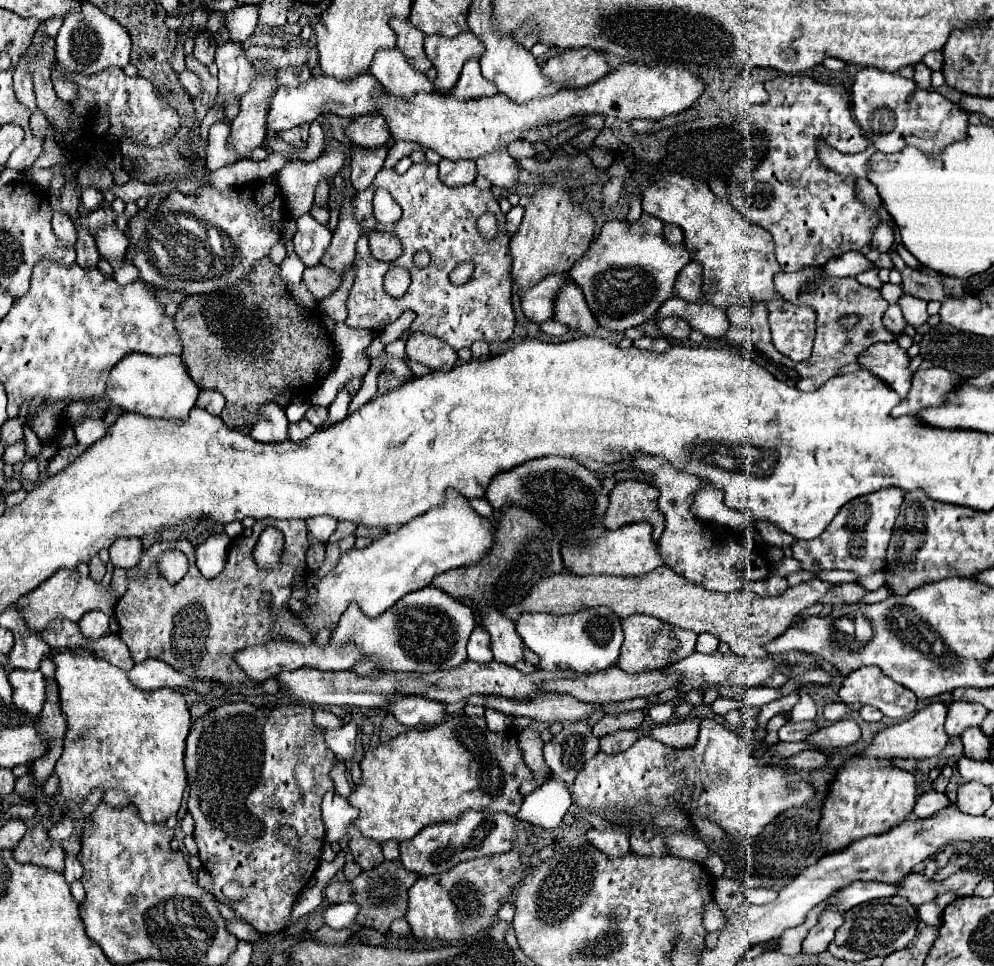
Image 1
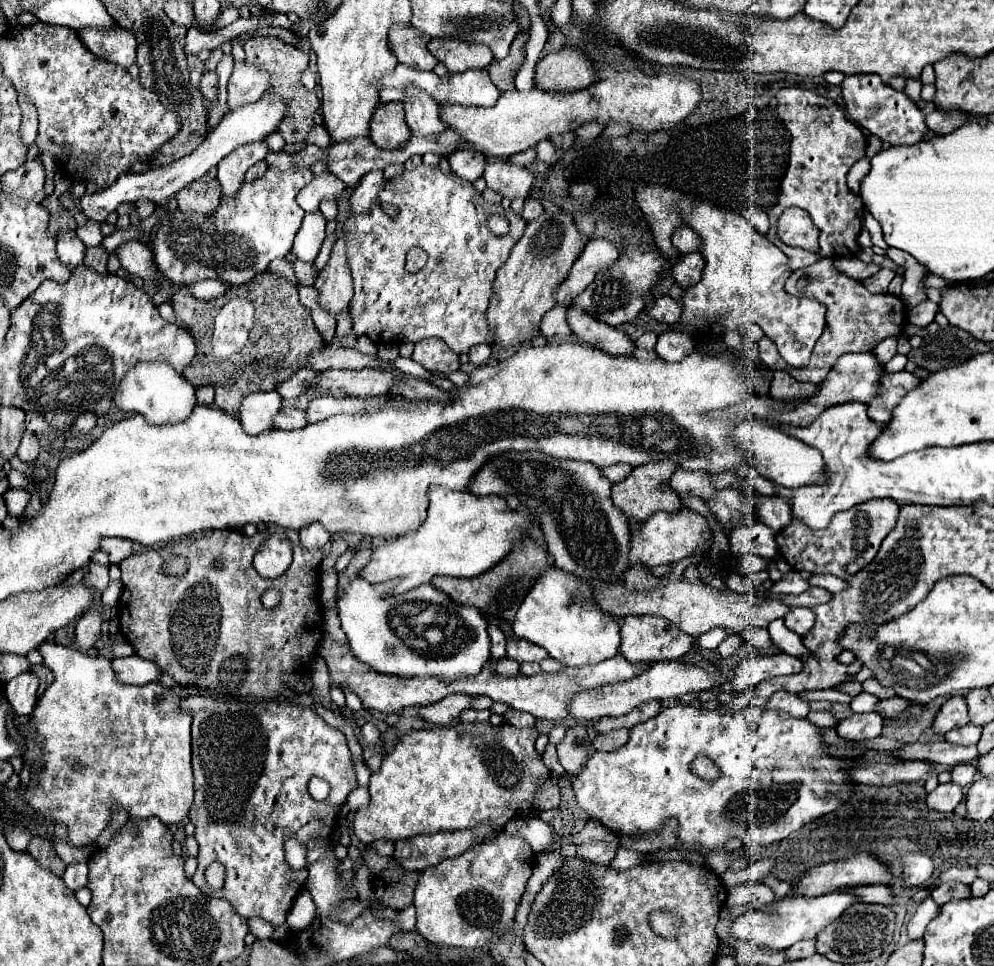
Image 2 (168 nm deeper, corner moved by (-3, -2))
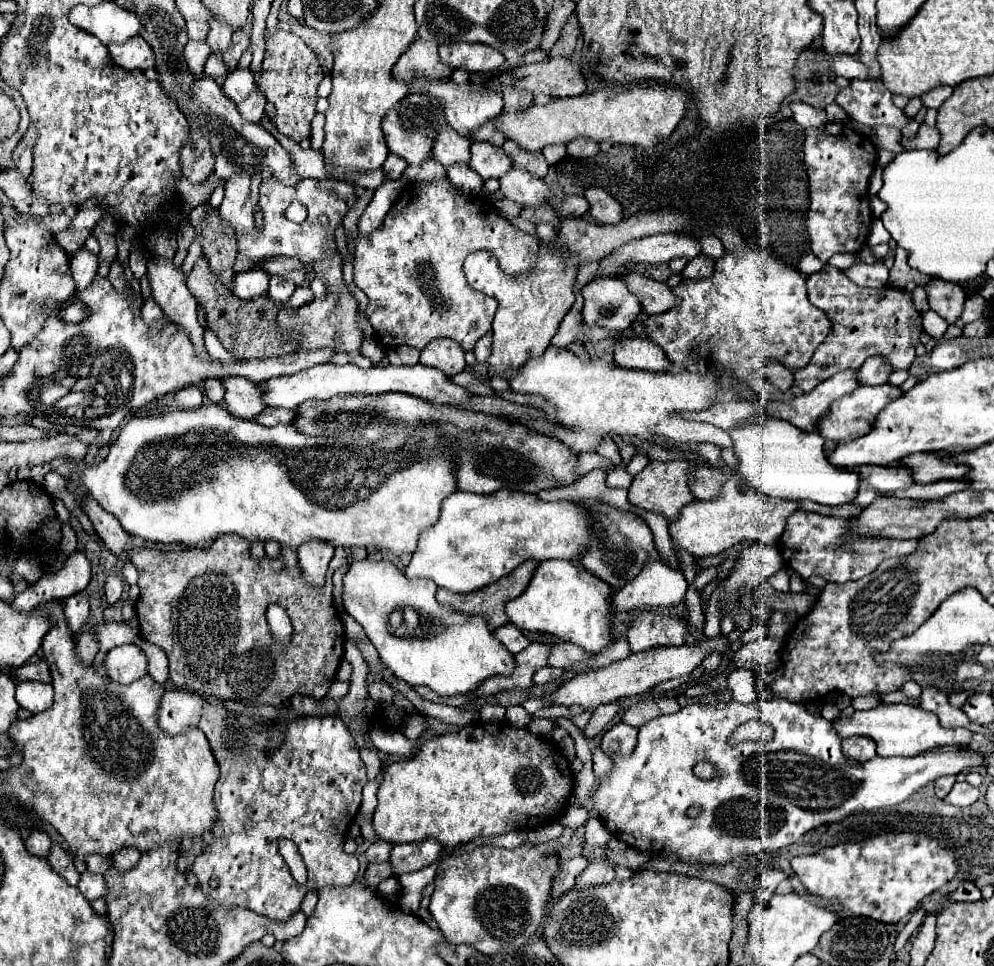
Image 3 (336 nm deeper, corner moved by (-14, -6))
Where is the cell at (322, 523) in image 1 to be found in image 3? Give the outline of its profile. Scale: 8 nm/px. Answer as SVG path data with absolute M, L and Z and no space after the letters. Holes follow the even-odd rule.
M311 540L297 548L297 556L307 582L311 582L313 586L323 586L327 566L333 558L333 546L329 542Z

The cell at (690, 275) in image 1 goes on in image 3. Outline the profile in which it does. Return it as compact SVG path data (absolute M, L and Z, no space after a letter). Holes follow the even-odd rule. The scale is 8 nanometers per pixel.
M699 254L685 266L681 276L691 278L691 280L699 280L699 278L709 278L713 274L713 270L715 270L715 260Z

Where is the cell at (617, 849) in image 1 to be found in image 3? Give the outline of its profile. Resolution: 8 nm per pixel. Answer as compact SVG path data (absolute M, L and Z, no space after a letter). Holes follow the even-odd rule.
M593 858L593 860L589 860L589 866L577 878L575 888L587 888L587 886L611 882L615 878L615 870L613 868L615 866L607 858Z

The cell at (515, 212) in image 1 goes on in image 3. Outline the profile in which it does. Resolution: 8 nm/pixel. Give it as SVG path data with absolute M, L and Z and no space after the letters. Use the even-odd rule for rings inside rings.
M567 196L561 204L555 206L561 216L583 216L589 210L589 202L583 196Z

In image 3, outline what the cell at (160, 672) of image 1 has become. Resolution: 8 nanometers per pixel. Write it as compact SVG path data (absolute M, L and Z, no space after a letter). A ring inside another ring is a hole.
M123 644L107 652L105 668L111 680L131 684L147 674L147 658L137 646Z

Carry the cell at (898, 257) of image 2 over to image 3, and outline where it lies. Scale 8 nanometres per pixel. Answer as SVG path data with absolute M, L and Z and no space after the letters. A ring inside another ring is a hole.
M931 278L929 282L923 284L927 296L929 296L929 306L935 310L939 316L947 320L947 324L953 324L963 310L963 302L967 298L965 288L957 282L943 282L941 278Z

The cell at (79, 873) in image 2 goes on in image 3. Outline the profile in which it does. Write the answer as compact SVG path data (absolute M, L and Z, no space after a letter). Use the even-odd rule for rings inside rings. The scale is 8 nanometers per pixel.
M85 870L81 874L81 880L79 880L77 888L87 900L95 900L95 898L103 898L105 896L105 880L103 880L103 876L101 874L93 874L89 870Z

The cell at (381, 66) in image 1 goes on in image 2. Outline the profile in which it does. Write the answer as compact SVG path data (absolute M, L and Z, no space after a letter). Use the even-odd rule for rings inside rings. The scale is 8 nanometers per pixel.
M416 90L412 98L404 100L404 106L406 106L406 122L414 134L436 138L440 132L446 130L446 124L438 112L440 106L432 102L428 94L422 94L422 90Z

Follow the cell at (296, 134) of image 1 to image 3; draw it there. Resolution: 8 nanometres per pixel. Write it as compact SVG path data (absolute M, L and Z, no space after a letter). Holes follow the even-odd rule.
M275 32L267 38L265 58L261 72L257 74L257 86L263 90L267 102L275 106L275 126L281 134L293 142L301 142L311 136L311 120L315 116L317 86L323 80L323 70L315 52L293 32Z

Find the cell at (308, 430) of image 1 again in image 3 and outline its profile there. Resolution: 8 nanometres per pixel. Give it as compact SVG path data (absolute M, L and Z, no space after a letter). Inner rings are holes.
M267 408L263 410L255 422L263 424L263 426L275 426L275 424L295 424L295 410L287 410L287 408Z

